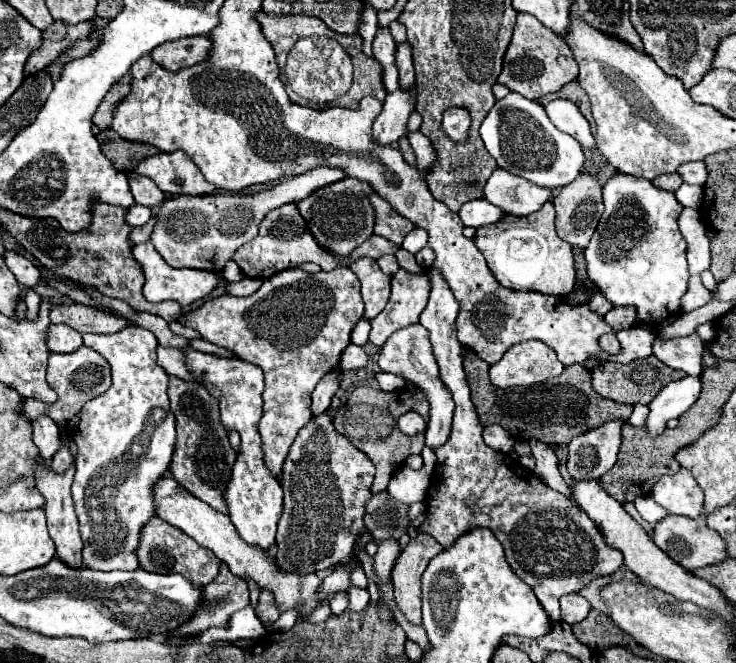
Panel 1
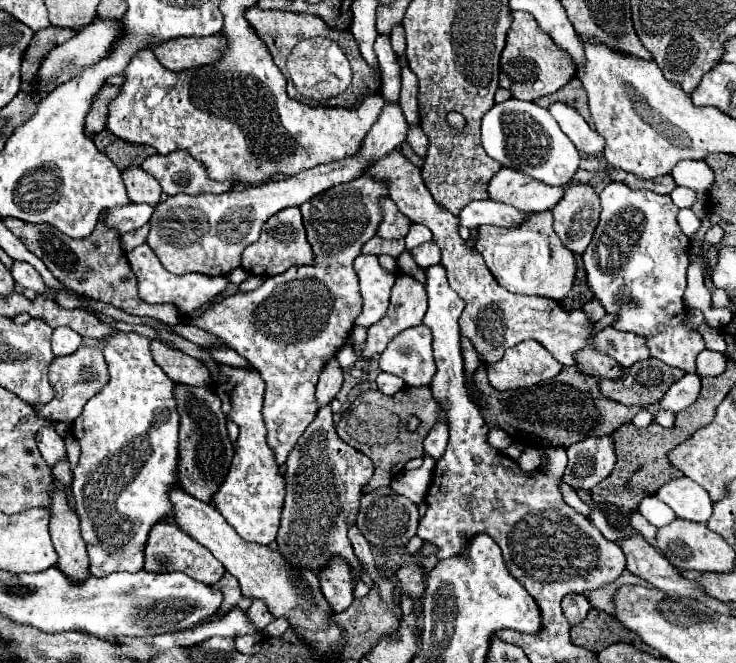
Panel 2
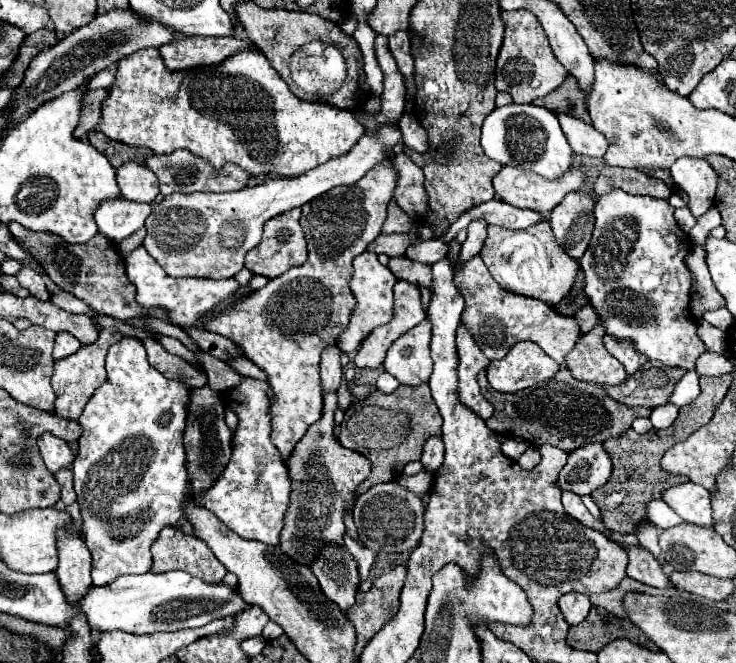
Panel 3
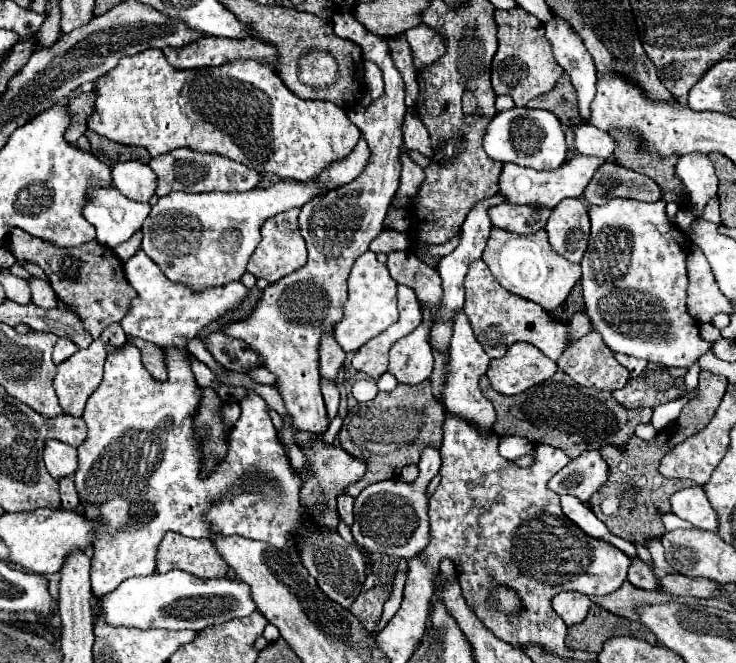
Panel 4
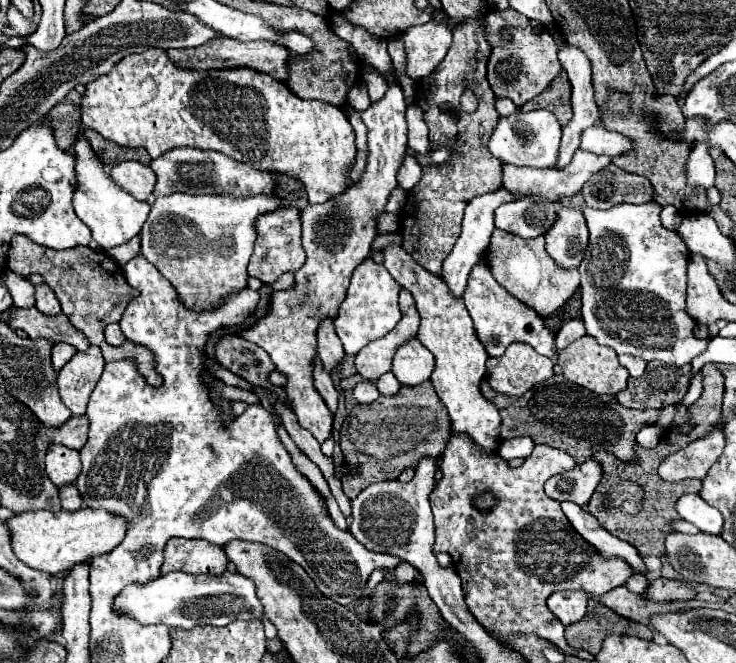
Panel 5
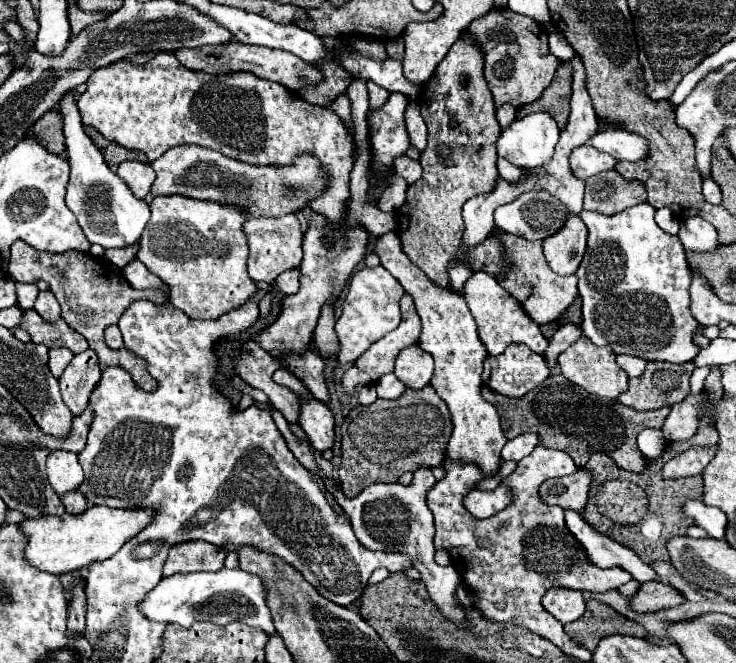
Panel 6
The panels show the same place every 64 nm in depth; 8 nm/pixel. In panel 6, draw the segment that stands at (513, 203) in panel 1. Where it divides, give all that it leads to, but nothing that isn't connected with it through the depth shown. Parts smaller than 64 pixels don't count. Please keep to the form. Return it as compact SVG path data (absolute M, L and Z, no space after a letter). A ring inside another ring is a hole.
M582 144L570 154L570 168L576 178L590 178L598 172L612 170L618 164L618 160L607 153L596 152L596 148ZM498 158L498 174L504 178L504 180L508 180L508 182L518 182L518 180L522 180L522 170L518 168L518 166L514 166L514 164L510 164L506 158Z

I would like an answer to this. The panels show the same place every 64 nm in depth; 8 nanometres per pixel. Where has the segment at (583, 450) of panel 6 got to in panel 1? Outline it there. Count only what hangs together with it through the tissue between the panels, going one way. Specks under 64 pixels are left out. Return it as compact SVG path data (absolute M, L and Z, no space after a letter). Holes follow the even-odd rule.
M464 350L464 370L472 390L472 402L476 406L482 426L498 424L504 430L508 430L512 438L516 440L520 438L520 442L528 442L530 438L534 438L550 446L568 444L572 438L592 428L604 426L610 420L628 422L634 410L634 406L610 402L602 398L600 394L596 394L596 390L592 388L590 370L582 364L566 366L564 372L552 380L546 380L528 388L524 386L524 388L508 388L508 390L500 390L492 386L488 378L488 364L470 350Z

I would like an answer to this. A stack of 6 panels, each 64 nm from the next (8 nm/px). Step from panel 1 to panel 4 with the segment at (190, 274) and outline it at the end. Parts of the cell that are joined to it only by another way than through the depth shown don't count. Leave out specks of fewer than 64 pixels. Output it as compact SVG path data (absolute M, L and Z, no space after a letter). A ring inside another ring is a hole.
M138 250L130 260L124 262L124 274L130 286L138 292L138 296L130 302L130 310L120 324L128 336L148 340L164 352L164 362L168 370L166 382L172 382L174 388L164 388L164 382L156 382L148 372L144 372L140 350L136 350L136 346L124 346L116 354L108 356L104 366L104 378L94 394L88 398L88 406L82 416L88 424L88 438L82 446L78 446L78 470L74 474L74 482L80 494L84 514L88 514L88 518L102 516L106 526L106 530L100 530L100 534L96 534L98 540L92 554L90 580L94 598L100 602L106 594L114 592L126 578L154 574L158 544L162 542L166 532L178 532L188 538L238 534L242 538L268 542L278 550L286 548L288 540L296 540L300 562L310 572L310 576L316 578L320 590L342 608L350 608L362 592L366 572L374 566L374 560L360 546L346 544L336 530L308 526L310 520L304 522L306 510L300 506L302 480L298 472L290 466L284 446L278 442L276 428L270 420L269 406L258 394L250 392L248 398L240 400L241 416L228 434L228 452L224 460L208 476L200 474L204 454L200 454L202 440L196 436L194 416L200 406L202 388L196 384L194 372L190 368L186 344L188 340L198 338L210 322L216 322L226 312L236 310L246 300L248 288L240 282L230 282L228 286L220 286L220 290L204 290L204 294L192 294L188 288L170 282L142 250Z

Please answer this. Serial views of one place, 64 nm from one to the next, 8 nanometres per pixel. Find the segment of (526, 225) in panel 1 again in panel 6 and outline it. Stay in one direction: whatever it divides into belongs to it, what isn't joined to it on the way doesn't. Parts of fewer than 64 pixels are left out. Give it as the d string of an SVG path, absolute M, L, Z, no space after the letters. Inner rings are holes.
M498 232L498 238L504 242L508 260L512 262L510 270L508 270L508 278L500 280L502 288L506 288L524 308L524 312L536 322L536 324L548 324L558 320L564 310L574 302L574 298L578 296L578 288L576 288L576 274L572 276L558 276L548 268L548 262L542 254L542 242L528 242L524 238L516 238L514 234L502 234Z

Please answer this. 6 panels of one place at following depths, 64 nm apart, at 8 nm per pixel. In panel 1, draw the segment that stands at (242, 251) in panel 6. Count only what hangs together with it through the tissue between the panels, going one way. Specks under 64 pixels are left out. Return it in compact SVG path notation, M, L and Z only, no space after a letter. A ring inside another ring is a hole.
M416 88L410 92L396 90L386 96L382 114L372 126L372 140L380 146L390 146L408 134L406 122L416 106ZM318 166L300 176L288 176L278 184L268 186L260 192L250 192L250 194L216 192L206 196L174 196L160 206L150 242L154 244L156 252L166 260L166 264L172 268L222 272L226 262L232 260L234 252L252 238L256 238L260 222L270 210L282 204L296 204L308 198L312 192L328 184L340 182L344 178L346 172L342 168Z

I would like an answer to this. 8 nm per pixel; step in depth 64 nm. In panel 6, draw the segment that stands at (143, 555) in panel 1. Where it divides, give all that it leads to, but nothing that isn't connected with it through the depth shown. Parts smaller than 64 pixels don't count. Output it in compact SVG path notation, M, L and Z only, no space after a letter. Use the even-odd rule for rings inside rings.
M204 540L184 542L182 546L172 546L164 564L164 576L186 572L216 572L224 566L224 558L224 550L218 550Z

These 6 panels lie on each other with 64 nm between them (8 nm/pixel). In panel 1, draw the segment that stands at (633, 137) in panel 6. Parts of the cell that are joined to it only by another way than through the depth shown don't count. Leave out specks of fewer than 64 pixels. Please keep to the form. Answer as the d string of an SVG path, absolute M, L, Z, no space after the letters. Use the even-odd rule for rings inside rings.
M552 100L546 106L548 118L566 134L576 138L584 150L596 150L596 140L590 132L588 120L580 114L578 106L572 104L570 100Z

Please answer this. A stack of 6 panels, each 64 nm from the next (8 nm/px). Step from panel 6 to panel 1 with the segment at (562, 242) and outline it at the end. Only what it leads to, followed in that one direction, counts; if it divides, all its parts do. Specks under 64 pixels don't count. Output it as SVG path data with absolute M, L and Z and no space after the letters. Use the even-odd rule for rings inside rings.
M584 172L574 182L570 182L568 186L558 190L558 194L554 198L554 208L556 208L556 232L558 232L558 236L574 248L586 248L596 226L598 226L600 214L604 210L602 186L598 184L598 180L594 176Z

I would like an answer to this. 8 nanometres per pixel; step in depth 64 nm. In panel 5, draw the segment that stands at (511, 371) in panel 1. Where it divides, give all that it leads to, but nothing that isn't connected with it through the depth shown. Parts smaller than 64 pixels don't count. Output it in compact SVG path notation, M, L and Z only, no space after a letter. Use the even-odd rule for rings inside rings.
M510 344L500 358L488 358L486 362L488 384L510 396L522 396L552 374L552 360L536 354L528 344Z

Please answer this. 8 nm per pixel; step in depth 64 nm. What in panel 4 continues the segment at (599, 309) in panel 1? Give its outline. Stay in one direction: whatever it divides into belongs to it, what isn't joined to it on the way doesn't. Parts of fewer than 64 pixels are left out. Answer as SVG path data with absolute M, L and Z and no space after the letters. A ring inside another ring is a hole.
M576 312L576 314L572 316L572 320L568 322L568 342L574 342L574 340L582 338L582 336L588 334L590 330L592 330L592 326L590 326L586 314L584 314L584 312Z

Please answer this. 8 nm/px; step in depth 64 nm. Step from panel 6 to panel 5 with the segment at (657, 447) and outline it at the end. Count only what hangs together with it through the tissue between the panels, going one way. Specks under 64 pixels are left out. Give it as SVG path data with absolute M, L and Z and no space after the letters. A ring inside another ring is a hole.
M644 426L644 428L638 432L638 436L636 436L638 444L640 444L642 448L648 448L648 450L656 448L658 442L660 442L660 438L662 438L662 430L660 430L658 426Z

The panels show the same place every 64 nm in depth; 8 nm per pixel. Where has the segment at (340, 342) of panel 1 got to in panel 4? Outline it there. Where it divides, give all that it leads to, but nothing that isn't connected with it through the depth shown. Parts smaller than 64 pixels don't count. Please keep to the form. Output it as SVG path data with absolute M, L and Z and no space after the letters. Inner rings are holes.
M336 10L336 14L332 16L332 26L334 26L334 34L346 40L356 42L362 48L362 56L366 60L372 60L384 74L384 84L386 90L384 94L374 100L368 108L362 106L350 106L346 110L348 118L362 130L364 140L368 142L370 148L370 160L368 166L364 168L364 172L352 180L346 186L340 186L336 190L326 192L324 196L312 198L312 202L304 204L300 210L300 234L306 242L308 248L308 262L296 270L294 274L284 276L280 282L270 284L264 294L262 300L258 302L258 308L254 310L254 314L244 320L244 322L234 322L230 326L224 328L226 334L230 334L232 338L240 338L244 342L248 342L252 348L260 350L260 356L264 358L264 366L278 376L278 392L282 394L282 400L286 404L286 410L292 418L292 424L283 420L284 426L278 431L279 442L289 448L290 444L295 444L294 434L297 431L314 432L314 434L324 434L328 430L328 416L326 416L326 406L320 394L320 372L318 372L318 346L320 346L320 338L322 332L326 330L334 330L336 322L342 318L342 306L348 300L348 274L352 270L352 264L356 262L358 256L362 256L370 242L384 230L384 218L388 212L388 206L392 204L392 196L398 190L398 178L400 178L400 146L402 146L402 122L404 122L404 114L406 114L406 104L404 104L404 82L402 76L398 74L392 58L390 58L390 50L388 50L388 42L382 36L370 34L366 28L360 26L360 22L350 14L350 12L340 12Z

